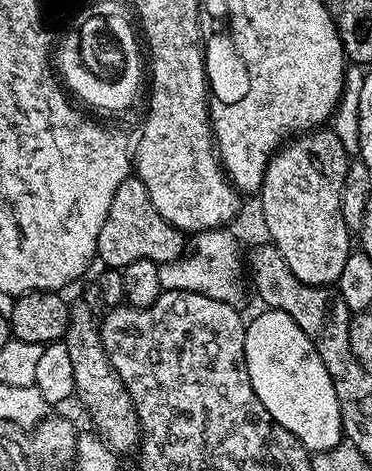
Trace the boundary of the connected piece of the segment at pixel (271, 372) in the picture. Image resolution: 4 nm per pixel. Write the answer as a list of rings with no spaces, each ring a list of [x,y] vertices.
[[[262,309],[262,312],[246,325],[244,353],[248,365],[248,377],[260,405],[272,413],[272,417],[292,437],[296,437],[307,451],[330,451],[343,442],[340,401],[336,401],[336,389],[332,377],[316,353],[316,345],[308,341],[308,333],[283,311]]]

